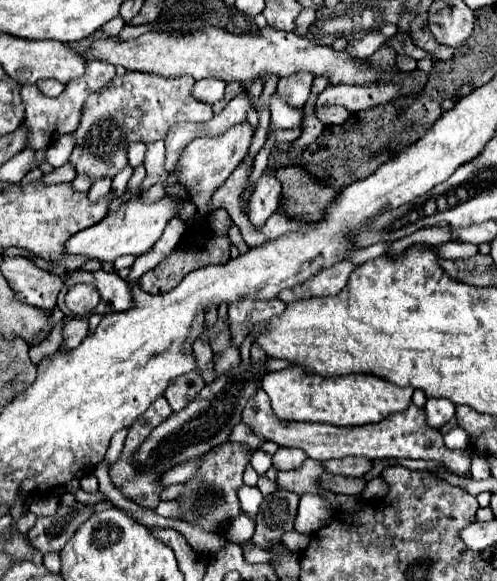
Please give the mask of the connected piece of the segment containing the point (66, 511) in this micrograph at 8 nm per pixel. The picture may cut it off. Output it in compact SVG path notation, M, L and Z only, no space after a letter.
M75 504L75 506L59 506L57 514L51 518L37 518L35 526L27 532L27 540L41 554L61 552L67 540L75 534L75 530L91 516L93 506Z

